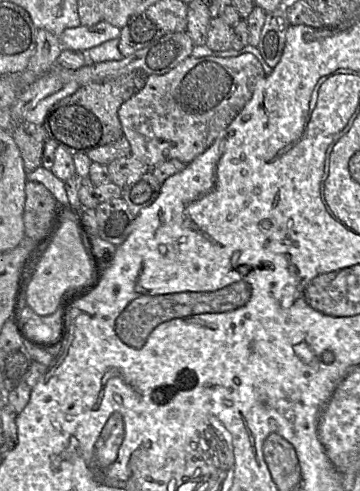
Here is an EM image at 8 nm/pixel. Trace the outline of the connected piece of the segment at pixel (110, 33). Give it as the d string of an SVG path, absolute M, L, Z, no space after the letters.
M106 21L92 26L66 28L59 36L63 49L85 52L107 40L118 38L120 28Z

